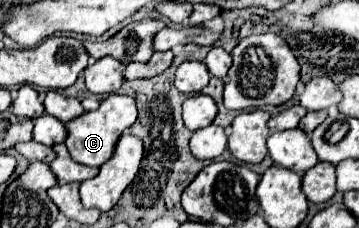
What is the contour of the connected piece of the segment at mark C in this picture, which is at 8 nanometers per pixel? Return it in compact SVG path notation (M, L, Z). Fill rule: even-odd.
M116 93L108 95L108 99L102 101L100 109L84 113L84 115L66 123L66 129L68 129L66 145L68 145L68 151L70 151L72 159L76 163L88 165L88 167L104 165L114 155L114 147L116 147L116 141L120 139L122 131L128 129L134 121L136 121L134 99L128 97L128 95L116 95Z

